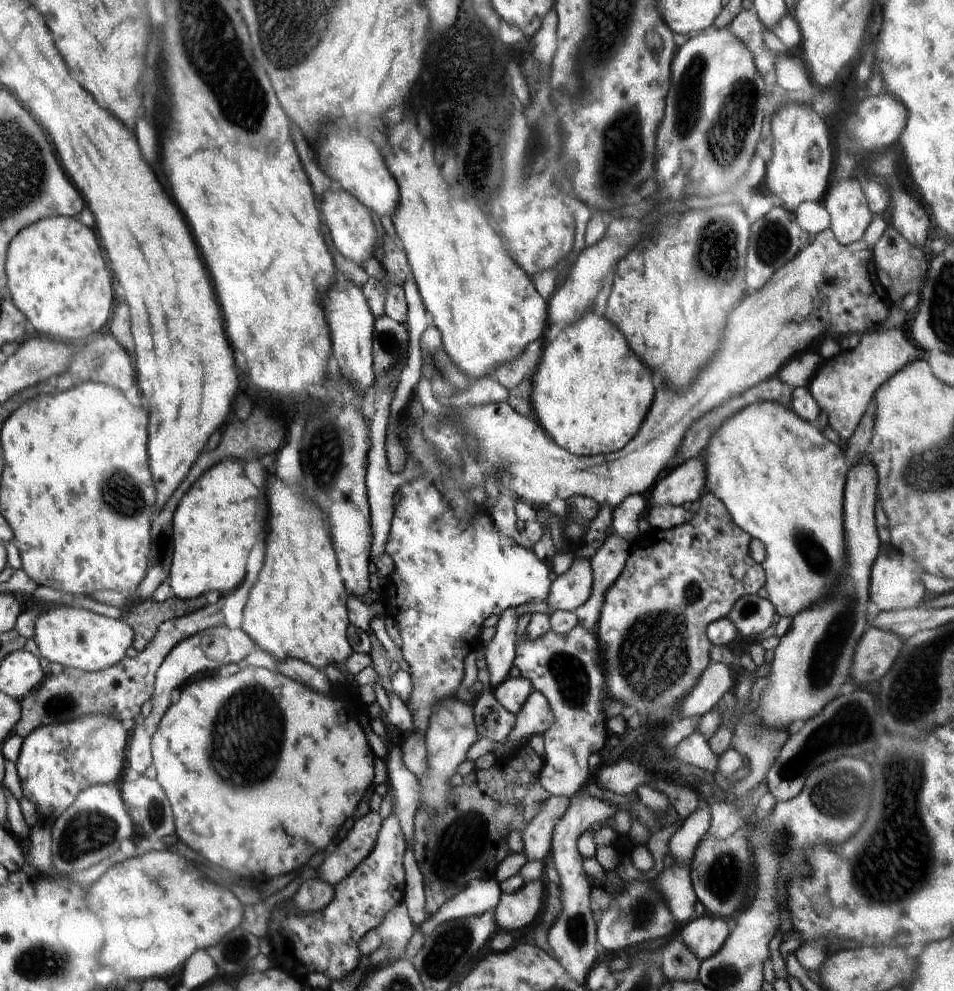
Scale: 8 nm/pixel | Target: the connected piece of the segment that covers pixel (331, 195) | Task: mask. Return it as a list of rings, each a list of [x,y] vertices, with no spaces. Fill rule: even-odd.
[[[334,185],[322,193],[322,202],[320,198],[316,200],[320,204],[319,210],[322,210],[324,222],[330,230],[334,246],[346,258],[352,259],[356,264],[363,268],[363,262],[373,255],[373,246],[377,236],[374,230],[374,224],[370,217],[370,210],[366,208],[355,196],[344,189]]]

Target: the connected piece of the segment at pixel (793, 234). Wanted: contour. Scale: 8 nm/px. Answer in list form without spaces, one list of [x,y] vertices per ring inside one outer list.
[[[776,205],[768,211],[764,218],[752,222],[749,238],[750,244],[748,244],[745,260],[745,294],[762,288],[781,266],[802,252],[812,239],[798,226],[792,211]]]

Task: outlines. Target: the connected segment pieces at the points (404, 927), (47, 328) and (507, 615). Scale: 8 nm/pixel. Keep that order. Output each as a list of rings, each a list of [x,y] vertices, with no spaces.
[[[400,904],[392,909],[376,928],[381,934],[383,944],[389,948],[388,959],[385,961],[387,963],[398,957],[404,957],[405,948],[417,926],[412,924],[406,906]]]
[[[73,217],[50,218],[42,220],[42,224],[34,224],[34,228],[26,228],[12,240],[9,247],[10,264],[6,264],[8,285],[16,308],[24,312],[36,332],[40,334],[56,334],[54,339],[62,338],[63,342],[78,340],[98,330],[108,322],[112,314],[114,294],[112,294],[112,278],[106,268],[100,244],[96,234]]]
[[[516,609],[502,613],[495,625],[496,634],[486,644],[485,659],[492,689],[509,677],[510,668],[514,665],[518,617]]]

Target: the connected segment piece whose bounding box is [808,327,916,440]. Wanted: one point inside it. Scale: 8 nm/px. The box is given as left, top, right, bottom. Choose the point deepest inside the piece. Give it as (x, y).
(844, 385)

